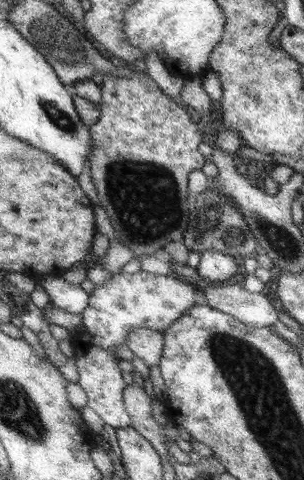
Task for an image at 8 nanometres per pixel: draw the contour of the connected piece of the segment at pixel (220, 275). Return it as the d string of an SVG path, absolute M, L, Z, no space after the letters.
M207 249L200 254L196 271L203 282L228 282L227 278L237 272L237 264L231 256L215 249Z

